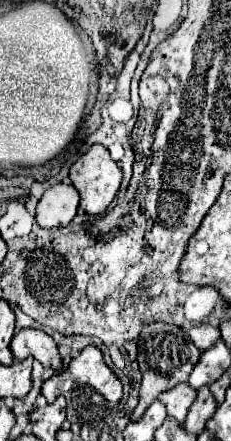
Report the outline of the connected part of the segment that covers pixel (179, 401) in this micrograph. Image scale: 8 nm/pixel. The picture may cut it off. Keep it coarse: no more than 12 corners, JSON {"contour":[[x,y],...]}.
{"contour":[[189,383],[161,393],[167,415],[185,423],[197,391]]}

